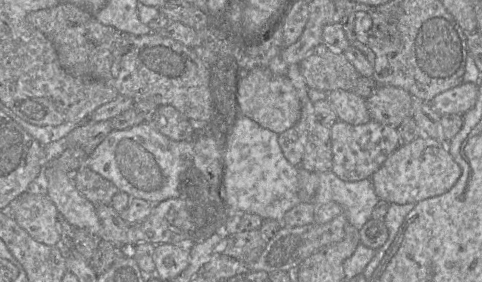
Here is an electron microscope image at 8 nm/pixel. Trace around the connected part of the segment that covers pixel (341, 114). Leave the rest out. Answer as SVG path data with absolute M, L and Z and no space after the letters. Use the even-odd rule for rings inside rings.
M336 89L327 93L326 99L340 121L351 125L362 125L371 120L366 106L366 99L353 91Z

